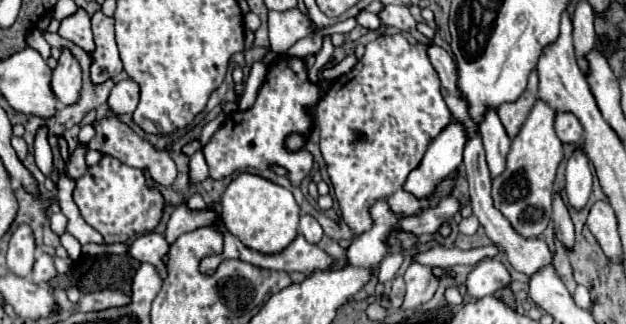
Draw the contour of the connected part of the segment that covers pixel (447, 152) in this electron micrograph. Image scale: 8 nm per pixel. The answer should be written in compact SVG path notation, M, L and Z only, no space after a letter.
M452 119L440 135L430 141L420 165L410 171L402 189L416 199L430 197L444 179L458 175L466 141L464 125Z

